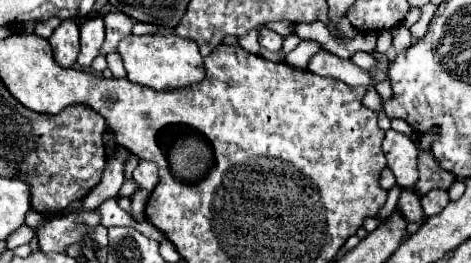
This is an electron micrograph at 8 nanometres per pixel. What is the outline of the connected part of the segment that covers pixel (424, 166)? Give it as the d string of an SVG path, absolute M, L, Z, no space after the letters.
M421 152L419 154L419 182L415 186L415 192L419 192L419 196L429 192L431 188L449 190L453 182L455 182L455 176L441 170L439 164L433 160L431 152Z

